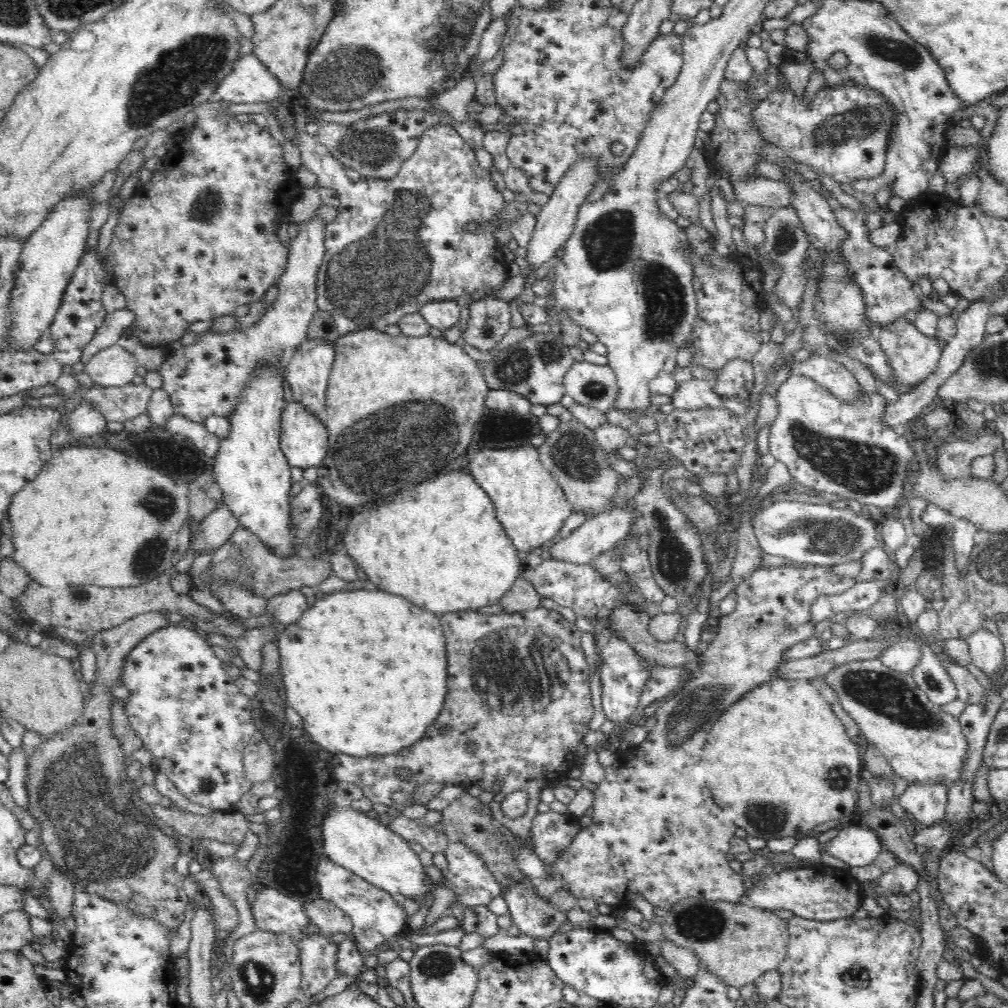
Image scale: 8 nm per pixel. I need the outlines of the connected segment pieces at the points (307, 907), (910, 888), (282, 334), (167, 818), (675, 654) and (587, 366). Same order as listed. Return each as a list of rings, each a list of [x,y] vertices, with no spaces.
[[[321,897],[304,903],[303,909],[309,923],[316,924],[324,933],[341,932],[348,935],[353,930],[350,917],[341,908]]]
[[[898,862],[897,866],[878,878],[876,890],[874,890],[874,893],[872,890],[870,895],[876,896],[876,898],[886,898],[892,894],[909,895],[916,891],[919,876],[912,866]]]
[[[314,215],[308,222],[300,224],[298,234],[291,241],[289,248],[288,264],[286,272],[282,274],[278,282],[278,292],[275,302],[268,307],[266,314],[257,326],[247,330],[232,330],[227,333],[212,332],[210,329],[199,335],[198,340],[190,346],[175,346],[174,356],[168,356],[159,370],[162,375],[163,390],[170,394],[174,413],[184,415],[200,423],[209,414],[227,416],[233,411],[236,400],[240,398],[240,390],[246,386],[251,372],[256,366],[275,360],[281,370],[285,370],[292,360],[295,350],[308,338],[308,329],[314,313],[318,310],[317,305],[317,276],[319,268],[326,256],[326,219],[320,215]]]
[[[160,805],[148,806],[155,819],[174,827],[180,835],[190,839],[216,840],[220,844],[242,846],[249,831],[248,820],[237,810],[212,809],[212,814],[192,814],[184,810],[170,810]]]
[[[626,602],[616,608],[608,618],[596,618],[591,623],[601,624],[604,628],[609,628],[612,634],[623,638],[623,642],[628,643],[641,658],[647,659],[657,665],[676,667],[676,666],[690,666],[697,663],[699,654],[690,652],[684,644],[676,640],[670,642],[658,642],[648,630],[650,616],[644,610],[638,609],[632,602]]]
[[[575,362],[563,378],[565,394],[583,406],[608,411],[614,408],[619,386],[613,369],[592,362]]]

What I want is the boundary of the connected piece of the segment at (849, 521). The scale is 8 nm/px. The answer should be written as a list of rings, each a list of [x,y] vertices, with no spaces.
[[[778,500],[760,509],[751,518],[760,548],[764,553],[784,556],[796,564],[837,565],[860,560],[873,546],[882,545],[878,524],[856,506],[834,508],[830,505]]]

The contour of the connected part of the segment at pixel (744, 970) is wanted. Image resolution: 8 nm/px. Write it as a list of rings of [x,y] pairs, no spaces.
[[[685,896],[664,912],[664,924],[661,927],[665,939],[676,947],[692,951],[698,957],[700,966],[727,986],[740,988],[754,983],[764,972],[778,969],[787,956],[788,920],[780,918],[774,909],[758,909],[745,901],[733,903],[720,899],[706,899],[702,896]]]

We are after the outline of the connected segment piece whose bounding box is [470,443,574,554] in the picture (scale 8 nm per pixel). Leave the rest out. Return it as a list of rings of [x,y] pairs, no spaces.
[[[532,444],[510,452],[502,448],[480,450],[472,456],[474,458],[470,460],[471,475],[492,496],[497,519],[520,554],[552,540],[574,512],[563,488],[544,468],[538,449]]]

